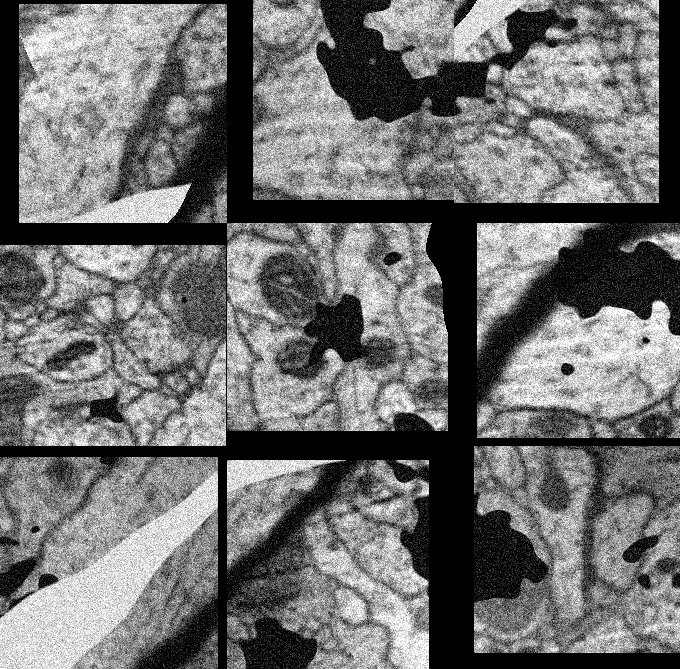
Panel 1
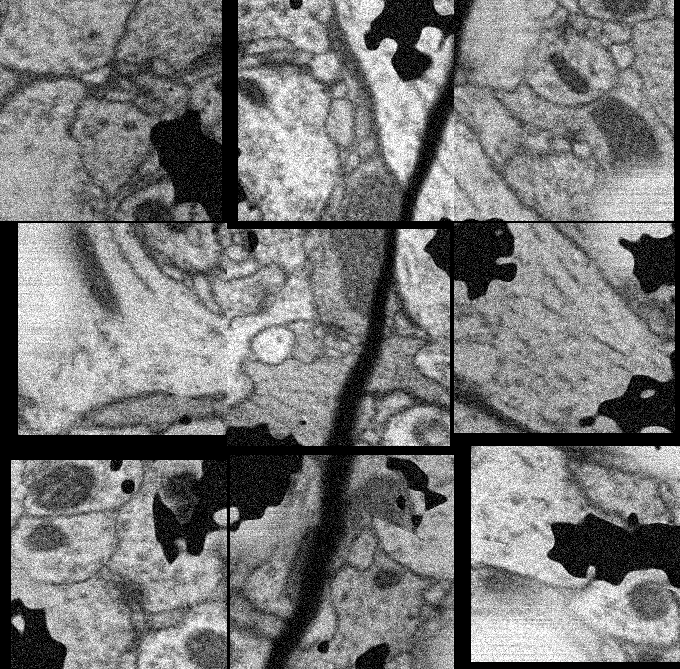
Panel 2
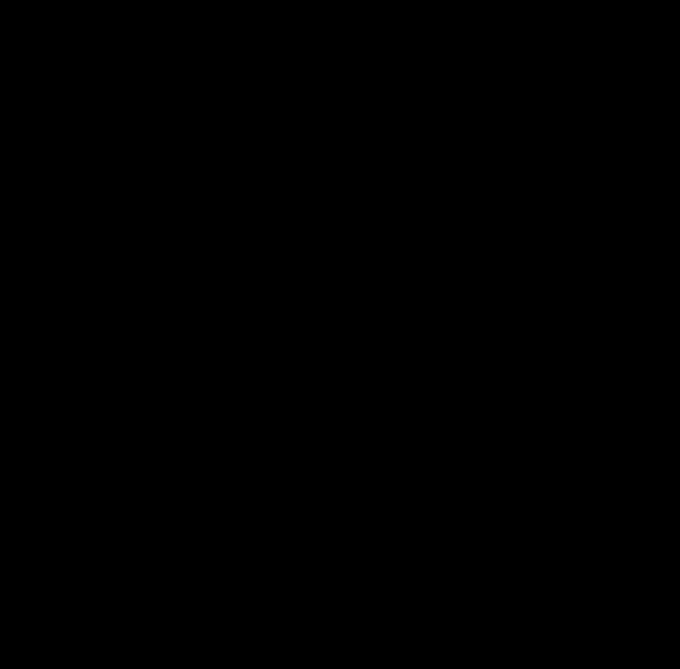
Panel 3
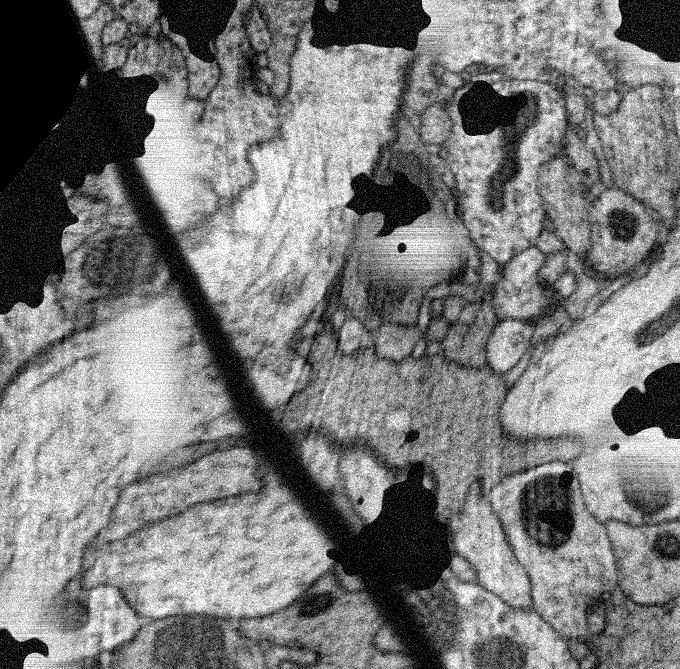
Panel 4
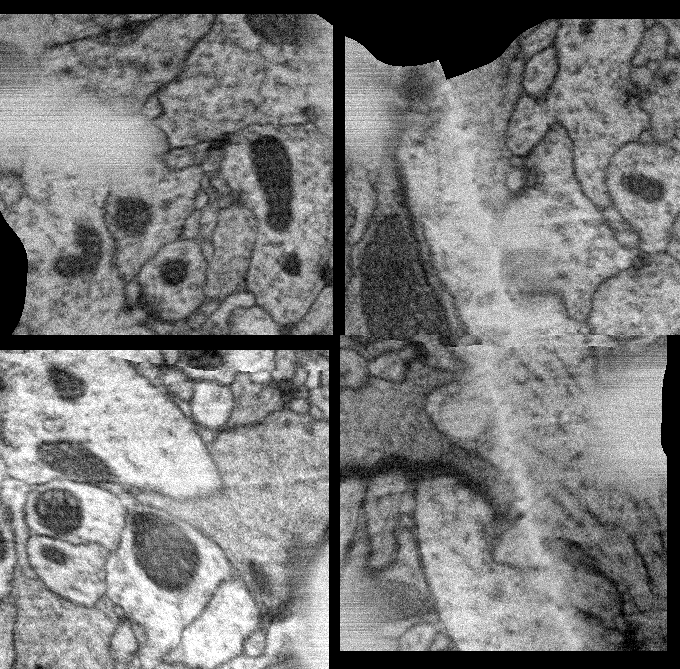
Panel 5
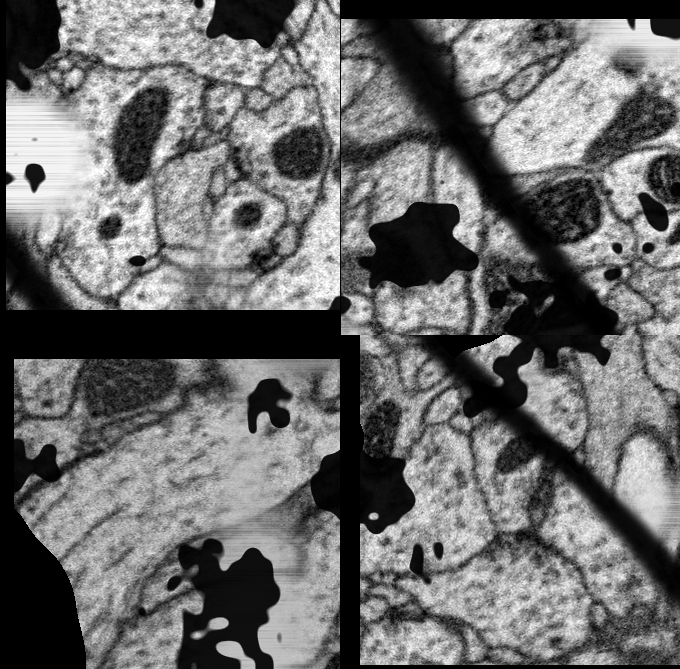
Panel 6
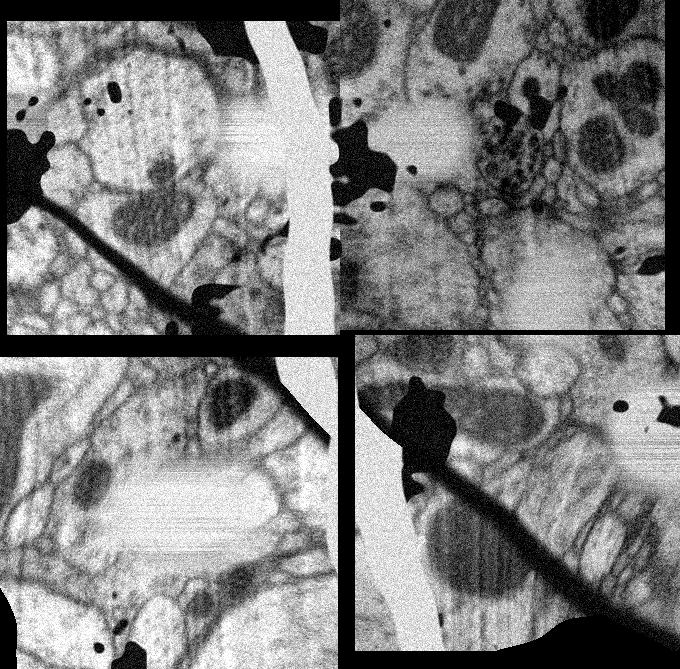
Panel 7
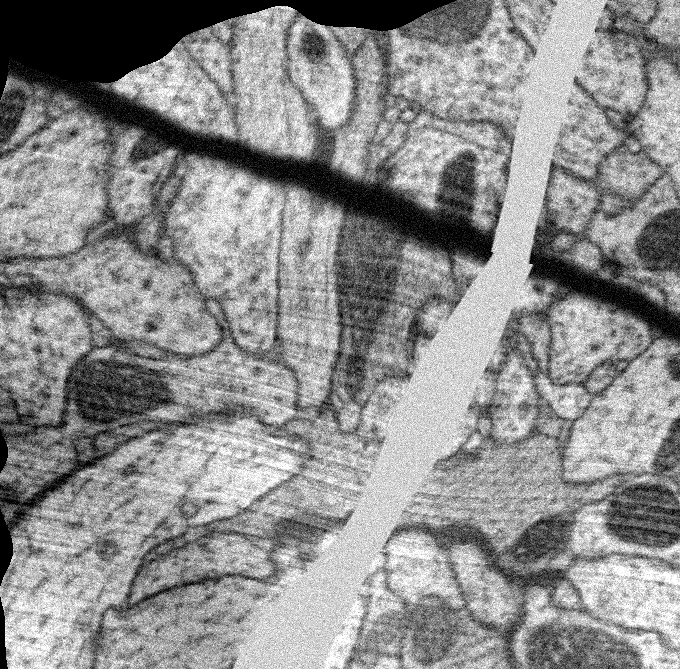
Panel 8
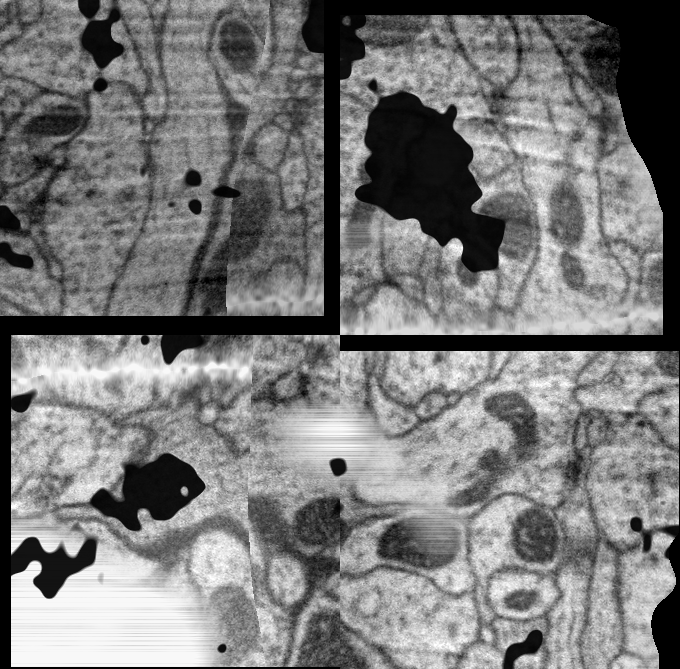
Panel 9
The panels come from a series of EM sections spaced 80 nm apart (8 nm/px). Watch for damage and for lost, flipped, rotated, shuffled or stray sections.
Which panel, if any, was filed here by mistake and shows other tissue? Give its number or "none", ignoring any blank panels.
7

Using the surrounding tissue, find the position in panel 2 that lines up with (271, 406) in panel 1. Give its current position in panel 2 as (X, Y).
(100, 544)

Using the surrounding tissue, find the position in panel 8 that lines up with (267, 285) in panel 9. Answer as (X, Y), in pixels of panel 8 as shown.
(409, 320)

